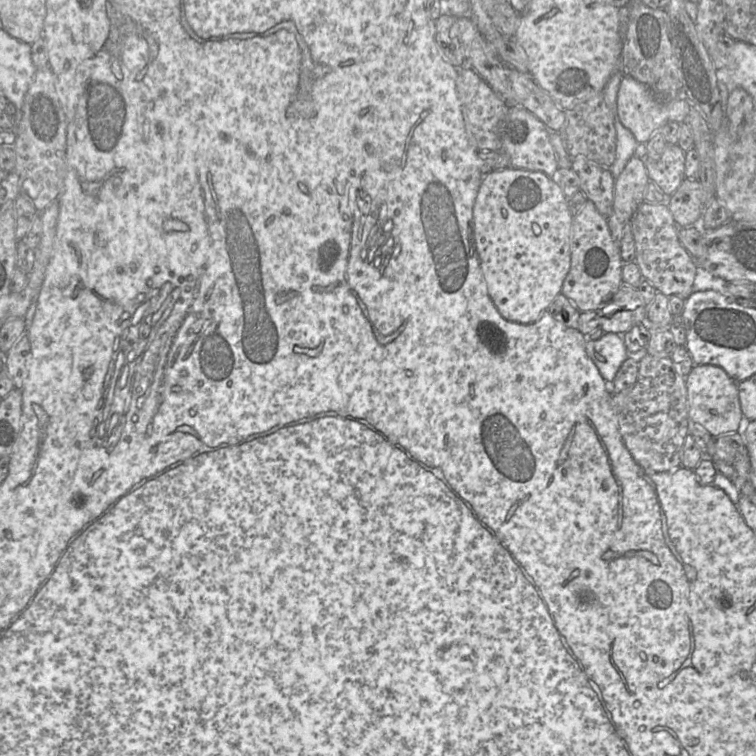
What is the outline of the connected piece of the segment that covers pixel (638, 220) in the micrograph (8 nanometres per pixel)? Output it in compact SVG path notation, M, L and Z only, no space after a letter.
M644 200L635 211L631 223L636 246L636 263L642 273L642 279L648 280L658 292L666 296L675 294L687 299L693 293L697 266L679 241L679 227L668 206Z

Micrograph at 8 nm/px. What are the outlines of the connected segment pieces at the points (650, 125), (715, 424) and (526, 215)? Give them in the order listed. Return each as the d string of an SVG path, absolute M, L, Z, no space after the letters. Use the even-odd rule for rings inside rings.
M624 75L617 95L618 116L628 130L632 132L638 143L647 143L656 130L662 129L669 122L686 122L690 110L687 99L675 99L669 103L657 101L643 83L629 75Z
M694 364L686 377L689 420L695 424L700 424L713 437L738 432L743 414L737 384L738 383L719 366Z
M507 167L486 174L473 207L474 233L488 295L500 315L513 322L535 322L562 291L570 267L573 215L559 184L541 171Z

